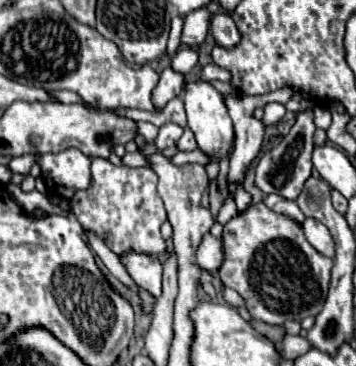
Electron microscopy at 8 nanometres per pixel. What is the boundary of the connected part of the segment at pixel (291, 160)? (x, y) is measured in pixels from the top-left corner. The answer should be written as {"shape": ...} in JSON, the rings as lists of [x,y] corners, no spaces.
{"shape":[[[308,110],[304,114],[296,114],[296,122],[290,128],[290,132],[282,138],[282,142],[260,156],[260,160],[256,164],[256,186],[264,194],[278,194],[286,200],[298,198],[304,182],[310,178],[310,172],[312,172],[312,150],[314,150],[312,136],[314,136],[314,130],[316,130],[316,126],[312,122],[312,110]]]}

